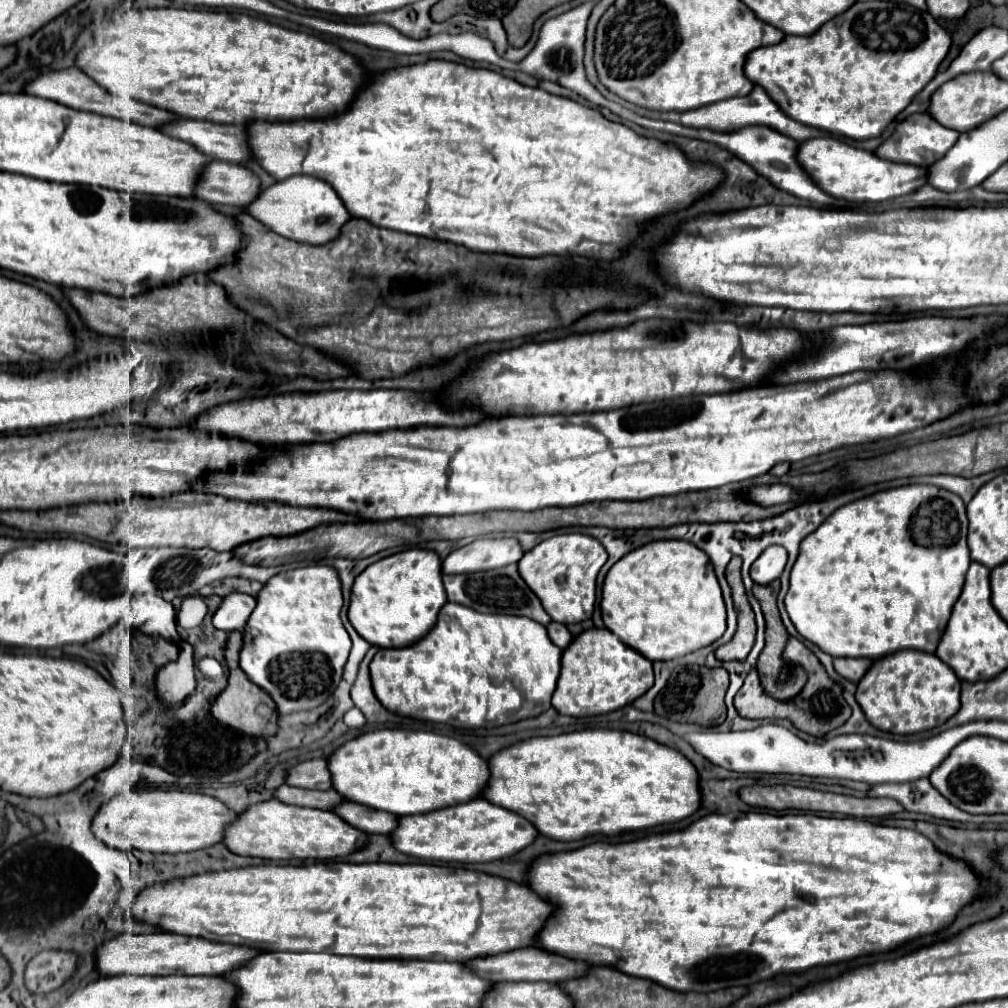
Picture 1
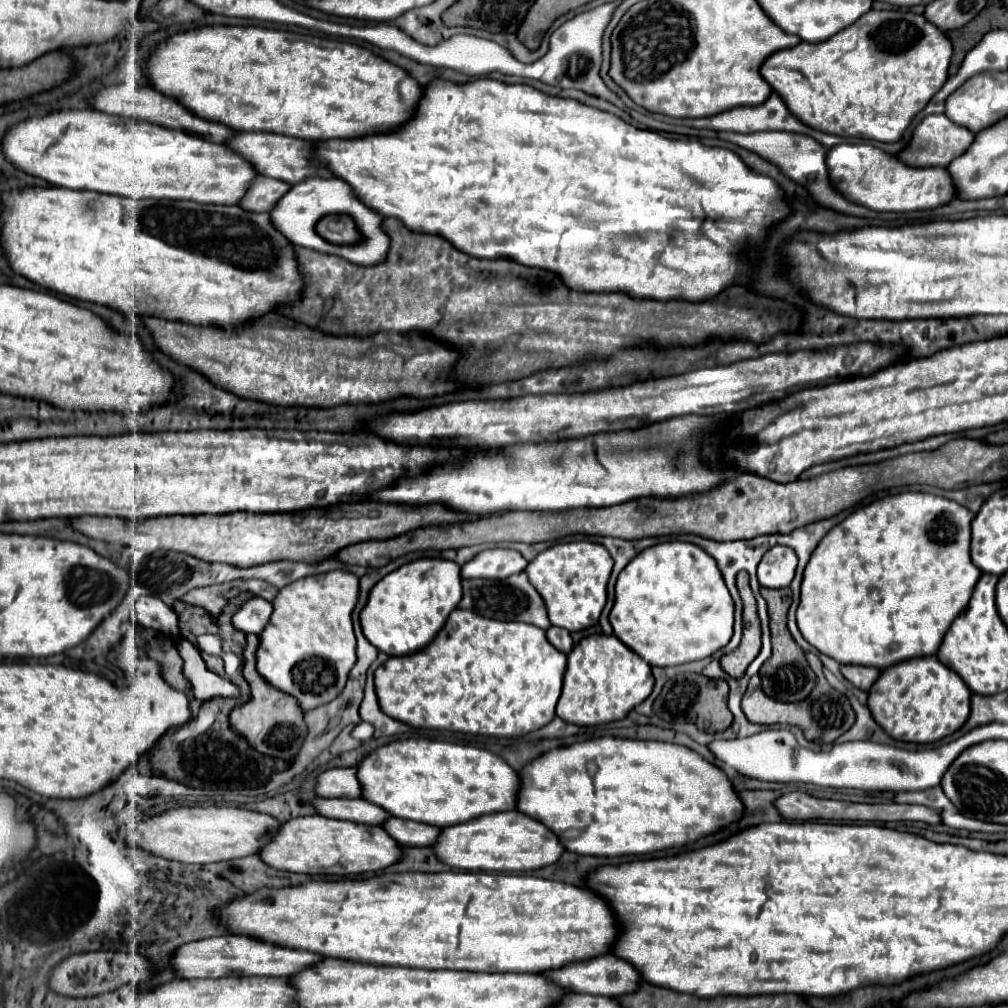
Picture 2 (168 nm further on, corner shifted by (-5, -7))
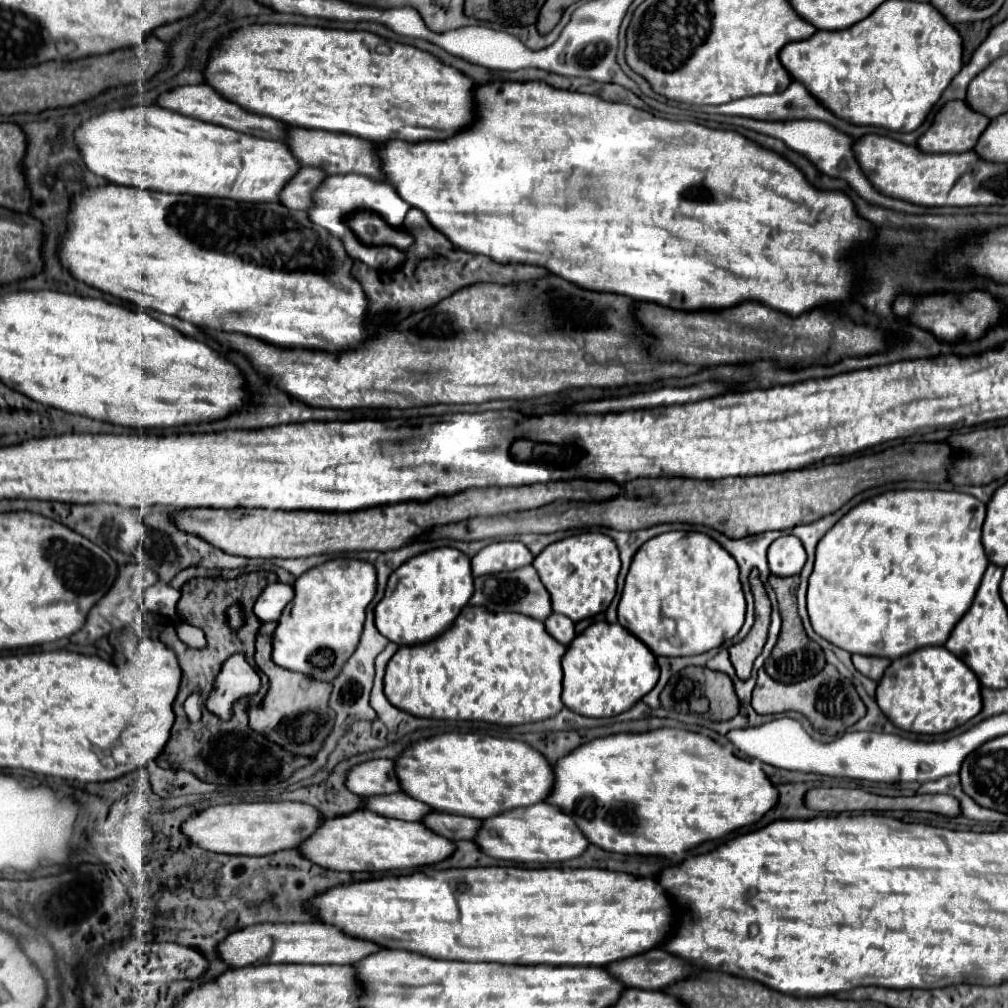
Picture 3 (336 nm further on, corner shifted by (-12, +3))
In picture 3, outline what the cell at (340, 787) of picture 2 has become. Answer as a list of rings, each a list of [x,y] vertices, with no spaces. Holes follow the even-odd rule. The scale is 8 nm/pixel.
[[[371,759],[353,765],[347,773],[345,785],[351,793],[359,797],[373,797],[401,791],[391,759]]]

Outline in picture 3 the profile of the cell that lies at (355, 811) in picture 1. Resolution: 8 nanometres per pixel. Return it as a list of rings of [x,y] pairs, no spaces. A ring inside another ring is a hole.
[[[431,811],[429,815],[425,815],[421,819],[421,823],[425,827],[429,827],[431,831],[435,831],[441,837],[447,837],[451,841],[473,839],[475,833],[477,833],[477,829],[479,829],[479,825],[481,825],[479,819],[451,815],[451,813],[439,813],[439,811]]]

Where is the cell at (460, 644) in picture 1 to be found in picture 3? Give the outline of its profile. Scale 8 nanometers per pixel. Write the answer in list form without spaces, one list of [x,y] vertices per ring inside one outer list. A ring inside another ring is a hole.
[[[467,605],[455,623],[429,643],[399,647],[387,663],[385,695],[391,705],[417,717],[487,721],[497,725],[525,725],[555,717],[563,709],[561,701],[561,659],[567,647],[549,637],[545,625],[533,617],[515,612],[492,612],[484,607]]]

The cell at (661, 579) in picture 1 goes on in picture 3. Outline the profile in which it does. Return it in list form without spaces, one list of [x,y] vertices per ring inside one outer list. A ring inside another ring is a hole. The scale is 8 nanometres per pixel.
[[[671,531],[657,535],[635,553],[619,601],[619,623],[655,655],[699,655],[739,633],[745,597],[733,557],[705,533]]]

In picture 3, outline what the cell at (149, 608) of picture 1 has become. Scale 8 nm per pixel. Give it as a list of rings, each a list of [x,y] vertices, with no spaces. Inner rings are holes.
[[[155,583],[145,591],[145,607],[153,613],[161,613],[165,617],[177,617],[177,601],[181,593],[165,583]]]

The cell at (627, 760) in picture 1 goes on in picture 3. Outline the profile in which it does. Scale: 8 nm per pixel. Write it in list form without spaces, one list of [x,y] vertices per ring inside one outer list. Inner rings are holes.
[[[685,729],[617,733],[593,739],[561,757],[553,773],[555,783],[545,803],[563,809],[589,843],[605,851],[627,855],[685,853],[703,841],[719,839],[739,827],[759,821],[777,803],[777,791],[759,763],[739,759],[707,735]]]

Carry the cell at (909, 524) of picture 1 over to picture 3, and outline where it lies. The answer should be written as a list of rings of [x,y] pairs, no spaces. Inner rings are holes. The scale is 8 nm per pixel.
[[[903,489],[867,499],[843,515],[817,545],[807,611],[817,635],[861,655],[897,659],[919,647],[943,645],[969,609],[989,559],[981,545],[985,505],[959,491]]]

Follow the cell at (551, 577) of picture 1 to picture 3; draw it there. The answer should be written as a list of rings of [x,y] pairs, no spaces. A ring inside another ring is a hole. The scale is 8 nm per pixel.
[[[579,533],[545,547],[533,559],[533,567],[551,595],[553,611],[569,617],[571,621],[581,621],[603,613],[609,607],[615,597],[615,581],[621,569],[621,561],[619,549],[609,535]]]

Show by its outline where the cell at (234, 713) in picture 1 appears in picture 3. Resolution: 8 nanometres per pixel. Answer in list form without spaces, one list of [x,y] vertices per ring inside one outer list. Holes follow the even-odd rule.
[[[263,623],[257,631],[255,663],[269,677],[269,691],[259,707],[249,709],[249,725],[285,751],[293,755],[313,757],[321,749],[325,737],[333,727],[333,711],[327,707],[331,683],[313,681],[311,677],[305,677],[301,673],[281,669],[271,661],[271,635],[275,631],[275,625],[277,623]]]

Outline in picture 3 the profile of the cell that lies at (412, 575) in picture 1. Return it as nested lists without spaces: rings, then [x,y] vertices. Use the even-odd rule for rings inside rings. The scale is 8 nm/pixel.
[[[451,547],[431,549],[411,557],[391,573],[385,595],[375,607],[375,625],[381,635],[397,645],[425,643],[449,629],[471,595],[471,559]]]

